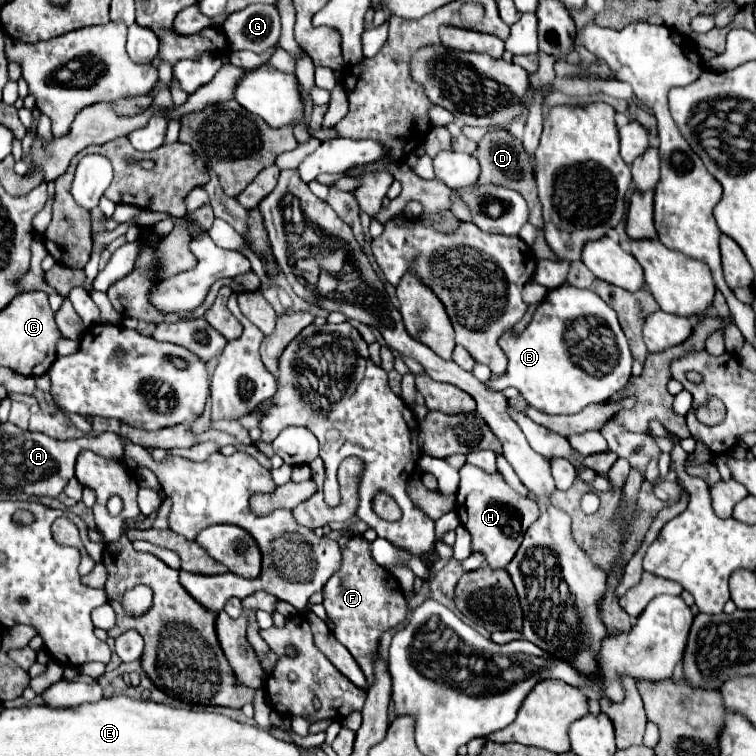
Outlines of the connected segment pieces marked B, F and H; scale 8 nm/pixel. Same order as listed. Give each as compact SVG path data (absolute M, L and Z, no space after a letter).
M570 284L554 288L538 304L538 310L534 312L530 324L520 334L504 332L498 344L506 348L508 372L498 380L490 380L488 386L494 390L504 390L508 386L518 388L522 398L544 414L576 414L588 404L608 400L630 380L632 354L628 350L626 336L618 324L614 310L592 290L574 288Z
M352 536L352 540L342 548L342 568L324 586L324 608L328 618L334 622L334 636L344 644L362 672L368 684L374 682L374 654L380 646L380 638L386 630L400 624L408 606L398 590L398 580L380 564L374 562L370 554L370 542L362 536Z
M470 462L460 470L460 486L456 494L456 512L462 520L462 526L472 536L472 552L484 552L492 568L504 568L518 552L528 526L538 518L538 506L532 498L520 496L504 480L502 472L486 472Z

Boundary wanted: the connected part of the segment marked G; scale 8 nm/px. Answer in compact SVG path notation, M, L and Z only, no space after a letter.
M250 4L226 18L222 24L232 50L266 52L280 40L280 14L272 4Z

